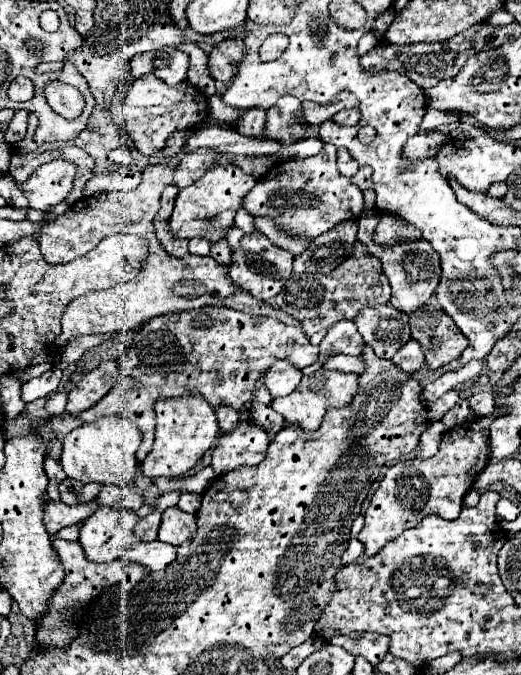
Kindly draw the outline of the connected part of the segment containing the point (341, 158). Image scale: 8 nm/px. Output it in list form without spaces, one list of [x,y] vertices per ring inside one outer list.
[[[345,148],[337,150],[337,168],[343,176],[353,176],[359,170],[359,164],[355,164],[355,160],[351,158],[351,154]]]

